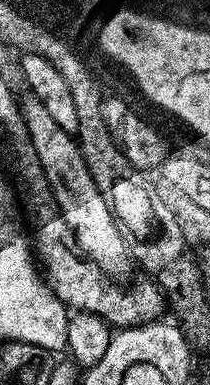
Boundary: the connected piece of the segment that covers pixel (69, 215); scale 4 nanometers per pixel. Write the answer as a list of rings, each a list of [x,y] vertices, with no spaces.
[[[27,95],[27,98],[22,98],[21,108],[29,139],[33,139],[37,159],[41,159],[41,167],[45,171],[47,182],[51,185],[51,194],[55,197],[59,215],[69,223],[79,243],[80,252],[91,261],[95,261],[108,277],[123,279],[119,277],[130,271],[133,253],[129,248],[128,238],[109,211],[101,191],[97,191],[93,175],[89,175],[89,167],[85,163],[83,152],[79,149],[78,140],[61,127],[57,127],[53,115],[45,111],[45,107],[35,96]]]

